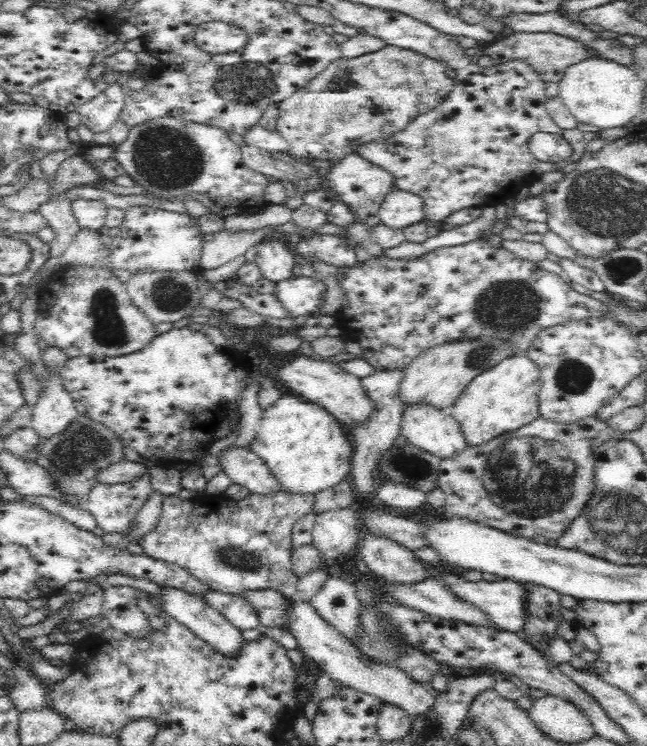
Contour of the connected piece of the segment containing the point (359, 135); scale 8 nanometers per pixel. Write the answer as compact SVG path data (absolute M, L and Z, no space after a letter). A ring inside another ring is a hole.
M388 44L376 52L356 58L340 57L333 60L304 88L278 103L280 114L277 120L277 131L288 143L290 150L288 154L292 157L338 162L342 157L356 153L356 148L361 144L390 136L392 132L400 132L416 116L434 110L436 104L440 104L455 87L454 80L446 75L447 69L447 65L442 61Z

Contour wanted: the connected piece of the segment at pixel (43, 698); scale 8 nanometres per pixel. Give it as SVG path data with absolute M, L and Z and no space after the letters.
M26 671L25 684L17 684L16 688L12 688L9 692L10 701L16 709L22 712L30 712L30 710L42 710L48 703L48 694L44 686L37 680L35 676L30 675Z

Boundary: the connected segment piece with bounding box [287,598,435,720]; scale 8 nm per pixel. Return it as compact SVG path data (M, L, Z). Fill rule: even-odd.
M300 599L287 600L287 632L290 632L298 642L298 650L302 656L308 656L318 664L320 669L328 674L330 679L341 686L348 686L358 692L368 693L380 698L385 704L392 704L406 711L412 720L428 713L435 704L432 692L417 684L410 676L395 666L382 665L370 661L360 654L351 642L347 641L336 628L322 619L310 602Z

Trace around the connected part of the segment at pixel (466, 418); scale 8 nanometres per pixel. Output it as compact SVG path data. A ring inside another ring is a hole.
M514 354L504 357L492 368L486 369L470 381L470 384L463 390L462 394L449 409L451 415L460 423L460 430L465 437L468 446L480 446L494 438L498 438L504 432L516 430L530 424L539 417L539 390L540 390L540 369L532 362L526 354Z

